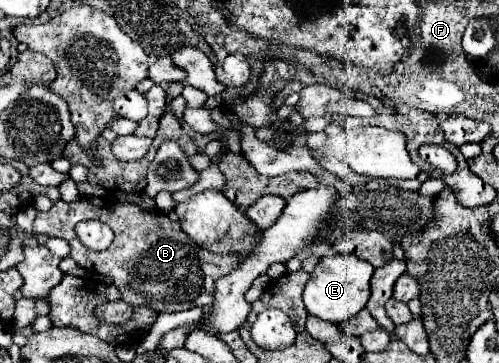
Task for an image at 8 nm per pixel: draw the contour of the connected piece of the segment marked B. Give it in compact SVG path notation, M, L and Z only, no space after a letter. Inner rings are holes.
M80 197L74 203L56 201L50 211L38 213L34 219L34 233L60 237L70 245L70 257L82 269L90 269L102 275L112 275L114 285L122 291L122 301L108 303L106 311L94 311L94 317L108 325L126 323L126 309L134 305L148 305L156 313L184 311L192 307L206 307L214 301L216 279L228 275L240 265L236 255L216 255L204 247L198 247L184 235L180 223L168 219L168 215L144 211L132 203L104 203L98 197ZM84 219L100 219L114 231L114 241L106 251L90 251L76 237L76 223Z

